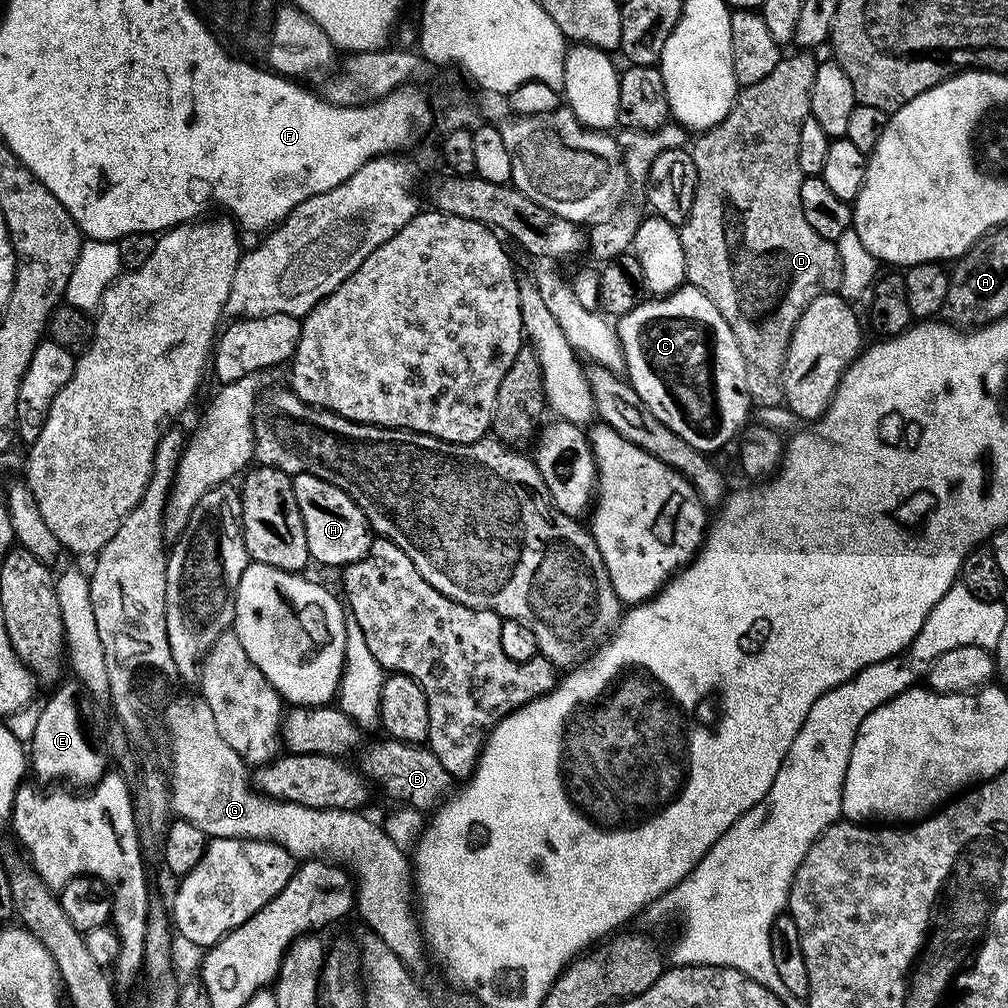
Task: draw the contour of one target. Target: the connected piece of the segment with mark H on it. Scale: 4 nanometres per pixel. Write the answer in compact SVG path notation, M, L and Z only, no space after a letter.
M298 474L292 477L294 498L298 498L298 510L302 510L302 526L306 526L306 546L309 557L320 564L339 569L358 562L368 553L374 536L368 527L364 511L338 486L318 478L314 474Z

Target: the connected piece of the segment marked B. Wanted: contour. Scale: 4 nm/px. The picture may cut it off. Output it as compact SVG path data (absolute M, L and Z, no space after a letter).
M391 738L365 743L359 749L358 771L365 780L385 788L401 805L408 805L428 814L453 791L454 777L424 744L407 744Z

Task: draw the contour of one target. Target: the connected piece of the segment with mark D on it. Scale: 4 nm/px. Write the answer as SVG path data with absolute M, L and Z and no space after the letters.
M804 50L797 51L795 54L797 56L785 55L780 59L778 66L774 66L774 70L770 70L770 74L766 74L766 78L762 78L762 82L743 85L737 91L736 101L730 114L726 114L726 118L722 118L720 124L715 124L713 128L701 131L697 135L700 137L697 138L696 145L694 145L694 140L690 148L696 167L694 202L690 206L690 214L684 219L683 224L679 225L682 254L686 262L684 274L687 283L702 290L702 294L706 294L706 298L710 298L710 302L714 302L714 306L718 306L718 314L722 314L722 318L726 318L726 326L730 326L730 330L734 330L734 338L742 350L742 358L748 364L748 391L753 401L762 407L774 407L784 400L784 391L777 384L786 358L786 350L790 346L790 338L798 318L802 318L806 306L810 306L810 302L822 293L839 293L842 282L842 262L839 258L837 245L831 240L822 238L822 234L815 232L810 227L810 222L806 222L806 214L802 214L800 187L805 176L800 173L798 166L798 133L802 131L802 122L810 114L808 110L810 86L814 86L814 70L818 60L817 57L812 57L815 55Z

